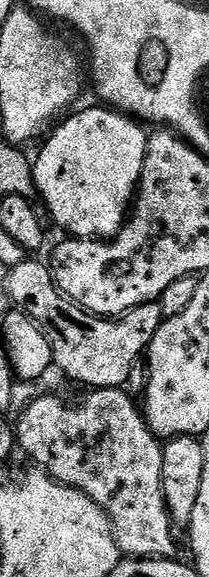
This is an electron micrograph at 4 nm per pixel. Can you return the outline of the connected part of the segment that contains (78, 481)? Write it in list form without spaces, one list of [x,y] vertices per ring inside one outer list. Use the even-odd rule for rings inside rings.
[[[104,387],[101,389],[91,390],[86,393],[79,403],[65,403],[58,395],[39,394],[28,406],[21,408],[19,419],[16,419],[16,443],[28,458],[31,459],[35,468],[41,469],[46,474],[52,476],[57,483],[63,483],[66,487],[76,489],[80,493],[84,493],[92,501],[96,501],[96,505],[100,505],[100,509],[104,509],[104,513],[110,519],[110,524],[114,530],[114,536],[118,538],[118,549],[123,556],[132,559],[169,559],[175,554],[174,552],[174,534],[176,528],[170,522],[170,514],[166,508],[164,501],[164,489],[162,488],[162,449],[163,444],[160,442],[159,436],[150,430],[150,426],[146,424],[145,414],[126,396],[125,390],[117,387]]]

